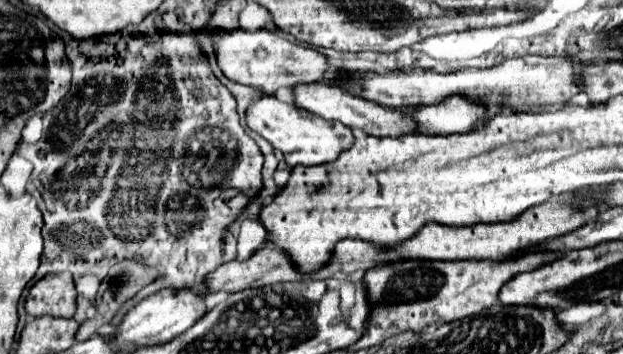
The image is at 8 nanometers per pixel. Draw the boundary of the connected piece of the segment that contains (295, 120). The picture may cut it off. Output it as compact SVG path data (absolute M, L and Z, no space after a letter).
M264 95L262 101L248 107L246 123L250 129L254 129L266 141L270 141L274 149L282 151L284 161L290 167L320 165L320 163L336 161L340 157L340 153L346 151L348 147L352 147L352 143L354 143L354 135L348 125L336 123L336 121L326 121L308 111L300 111L300 107L286 105L286 103L278 101L274 95Z

